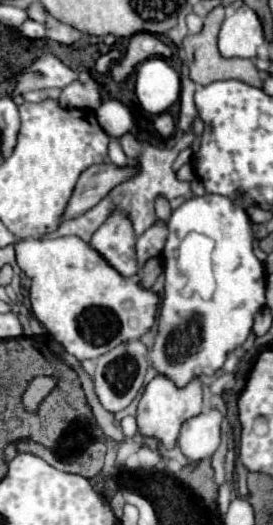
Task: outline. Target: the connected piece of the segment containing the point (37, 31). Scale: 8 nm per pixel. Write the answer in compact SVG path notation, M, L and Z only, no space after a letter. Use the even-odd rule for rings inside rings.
M27 20L25 24L21 24L19 32L25 38L45 38L45 26L39 22L33 22L33 20Z

